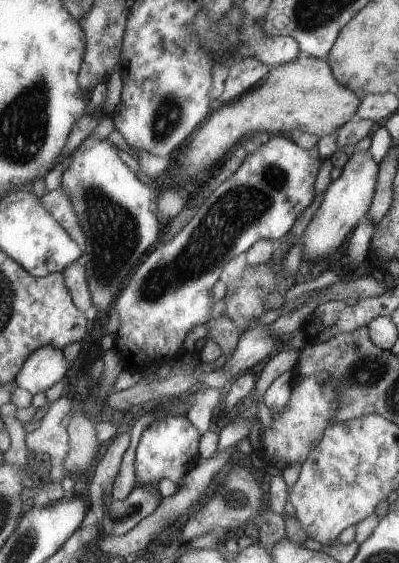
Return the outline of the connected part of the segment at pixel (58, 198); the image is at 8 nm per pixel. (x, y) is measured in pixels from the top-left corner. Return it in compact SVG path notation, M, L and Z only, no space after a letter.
M61 187L54 189L47 195L41 198L42 206L49 211L50 215L64 227L66 231L74 239L78 245L83 245L86 242L85 231L81 229L80 219L73 211L72 202L70 202L69 194Z

